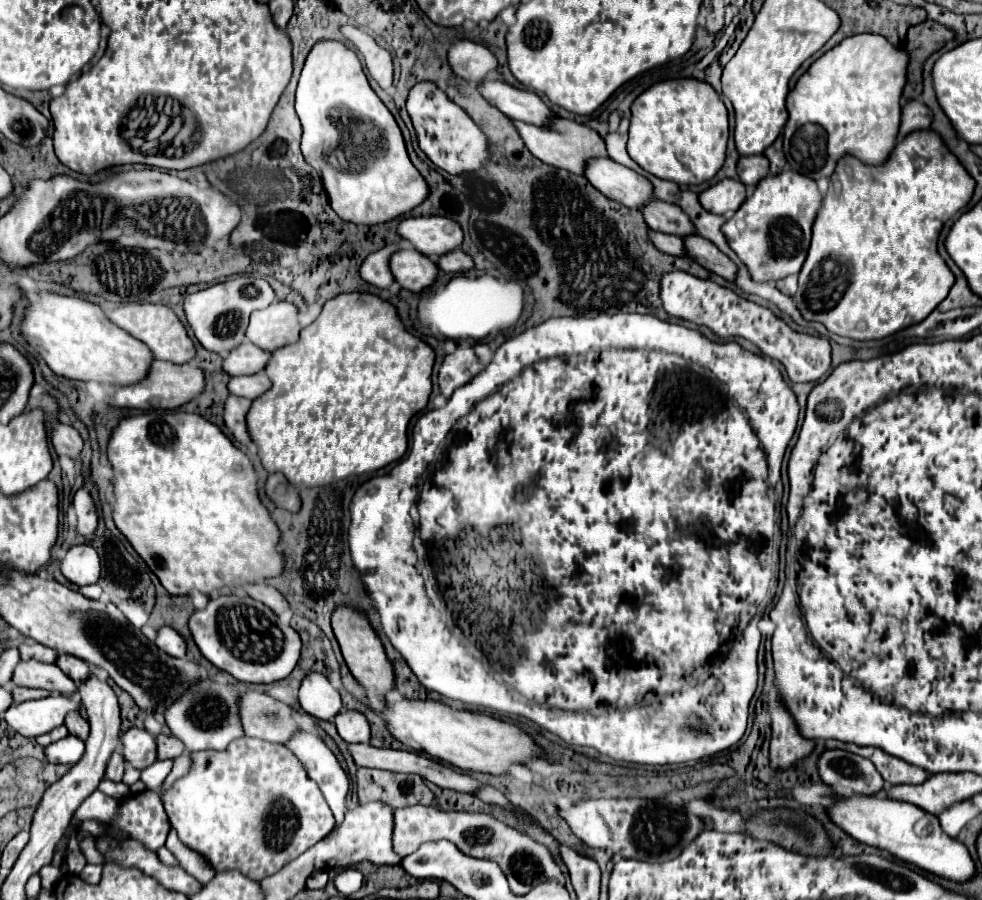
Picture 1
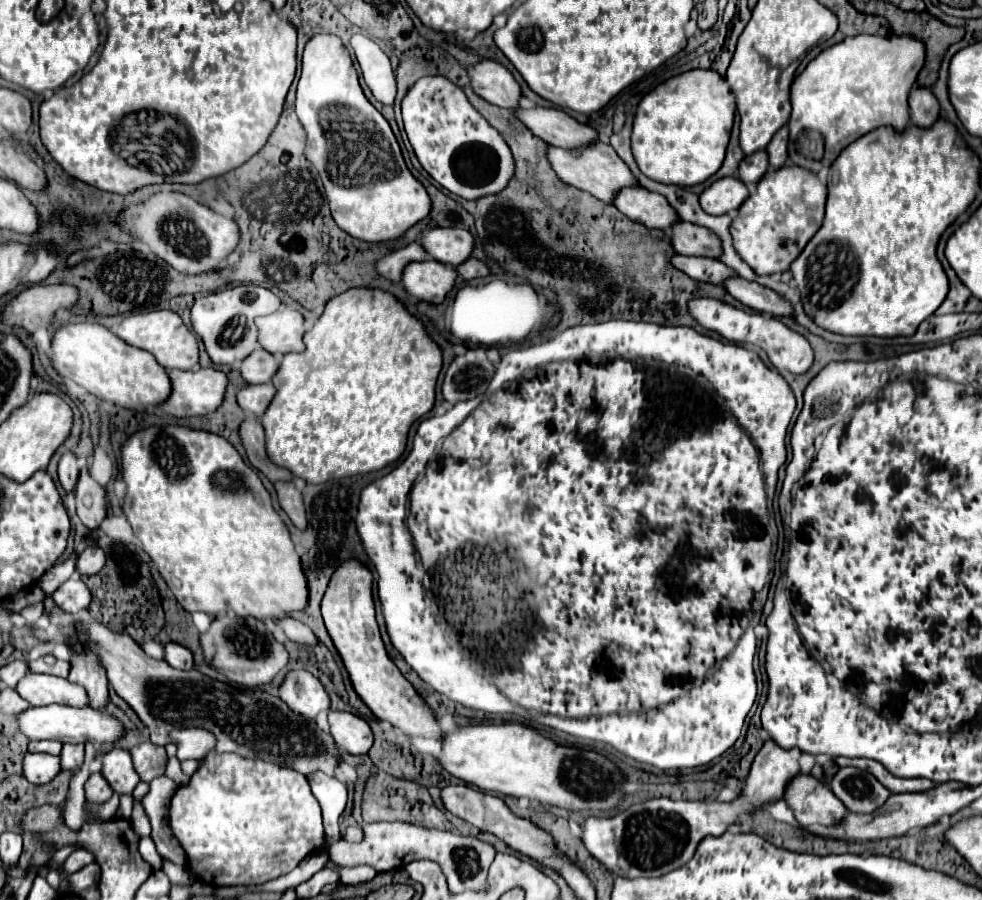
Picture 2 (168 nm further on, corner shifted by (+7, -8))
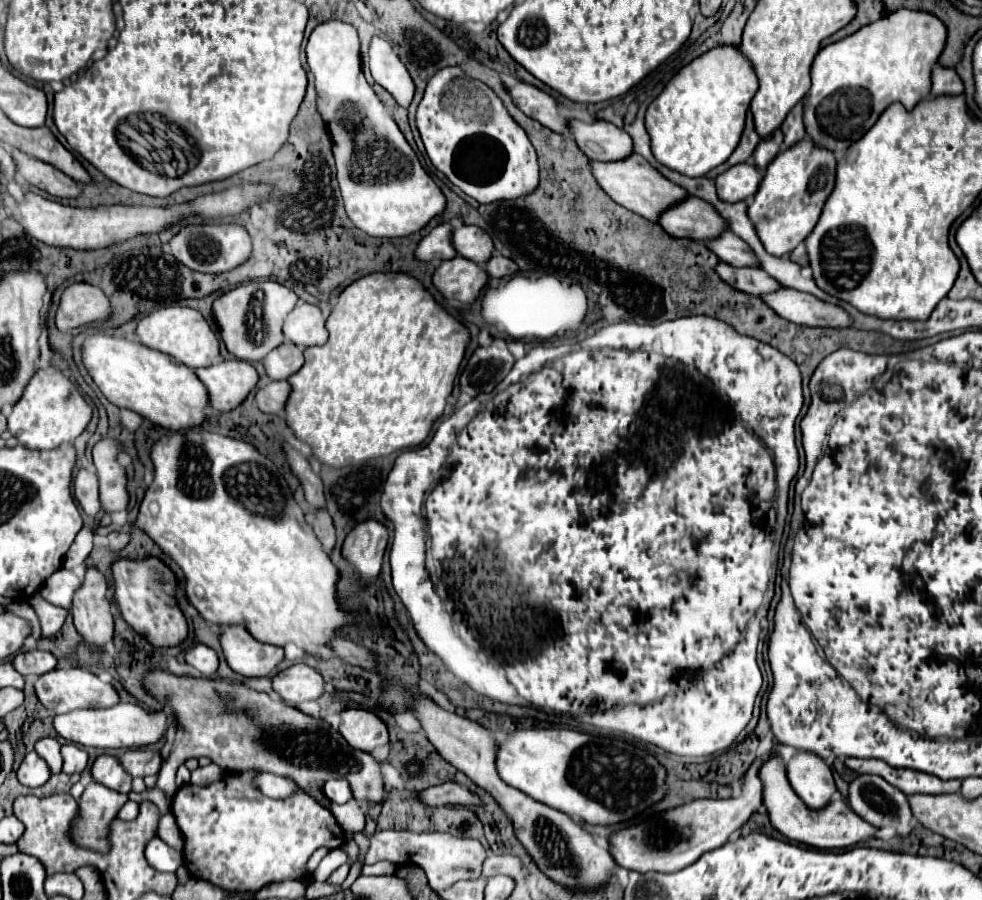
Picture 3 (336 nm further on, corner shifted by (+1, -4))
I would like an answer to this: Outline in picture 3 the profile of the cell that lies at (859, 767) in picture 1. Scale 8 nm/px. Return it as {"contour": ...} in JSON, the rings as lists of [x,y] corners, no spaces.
{"contour":[[[859,774],[851,784],[849,784],[849,806],[853,808],[853,812],[857,812],[863,820],[867,820],[869,824],[883,828],[883,826],[893,826],[897,828],[897,832],[901,836],[907,836],[911,832],[909,820],[911,820],[911,806],[907,806],[907,796],[891,786],[889,782],[885,782],[881,776],[875,774]]]}

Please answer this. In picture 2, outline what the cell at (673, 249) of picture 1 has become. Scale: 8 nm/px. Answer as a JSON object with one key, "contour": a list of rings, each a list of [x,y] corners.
{"contour":[[[675,256],[673,266],[689,274],[693,280],[723,286],[729,278],[735,278],[737,272],[729,268],[727,264],[721,264],[721,260],[715,258],[697,258],[697,256]]]}

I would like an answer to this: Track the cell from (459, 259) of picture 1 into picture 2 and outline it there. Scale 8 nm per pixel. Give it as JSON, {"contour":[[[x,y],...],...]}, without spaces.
{"contour":[[[471,256],[469,260],[465,260],[461,266],[457,266],[457,272],[463,280],[473,280],[473,278],[485,278],[491,274],[491,270],[481,262],[477,260],[475,256]]]}

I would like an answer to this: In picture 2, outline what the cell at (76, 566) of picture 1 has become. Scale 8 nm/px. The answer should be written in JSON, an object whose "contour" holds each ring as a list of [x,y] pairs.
{"contour":[[[89,546],[77,558],[77,572],[81,576],[93,576],[105,566],[105,560],[107,560],[107,556],[105,556],[103,548]]]}

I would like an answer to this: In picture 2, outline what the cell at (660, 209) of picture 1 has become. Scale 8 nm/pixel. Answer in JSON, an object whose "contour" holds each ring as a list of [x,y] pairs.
{"contour":[[[677,222],[673,228],[673,248],[677,254],[685,256],[703,256],[703,258],[719,258],[721,256],[721,240],[715,236],[715,232],[689,224],[689,222]]]}

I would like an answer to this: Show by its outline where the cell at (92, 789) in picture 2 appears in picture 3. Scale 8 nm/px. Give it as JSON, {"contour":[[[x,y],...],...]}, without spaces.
{"contour":[[[91,780],[79,800],[79,816],[85,820],[79,828],[79,840],[91,844],[91,848],[107,848],[107,844],[103,844],[103,832],[107,832],[107,824],[117,816],[125,802],[125,794]]]}

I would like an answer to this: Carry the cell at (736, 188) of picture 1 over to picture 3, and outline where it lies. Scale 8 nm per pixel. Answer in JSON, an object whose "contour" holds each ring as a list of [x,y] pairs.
{"contour":[[[737,164],[715,178],[717,196],[729,204],[741,202],[757,192],[761,178],[763,172],[755,172],[753,164]]]}

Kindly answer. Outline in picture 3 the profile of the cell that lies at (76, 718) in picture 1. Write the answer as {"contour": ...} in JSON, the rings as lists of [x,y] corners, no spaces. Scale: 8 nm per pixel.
{"contour":[[[77,744],[63,746],[63,772],[83,772],[87,768],[87,752]]]}

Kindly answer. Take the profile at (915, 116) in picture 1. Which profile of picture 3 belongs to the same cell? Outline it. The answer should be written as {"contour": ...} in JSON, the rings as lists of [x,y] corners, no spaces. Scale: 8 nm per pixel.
{"contour":[[[935,64],[931,80],[933,80],[931,96],[957,96],[963,92],[963,82],[959,80],[953,68],[943,68]]]}

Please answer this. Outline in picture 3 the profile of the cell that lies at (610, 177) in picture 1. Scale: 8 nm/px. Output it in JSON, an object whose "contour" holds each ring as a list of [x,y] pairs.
{"contour":[[[695,196],[677,202],[673,208],[667,208],[659,216],[659,226],[671,236],[691,240],[709,240],[727,228],[723,220],[719,220],[715,208]]]}

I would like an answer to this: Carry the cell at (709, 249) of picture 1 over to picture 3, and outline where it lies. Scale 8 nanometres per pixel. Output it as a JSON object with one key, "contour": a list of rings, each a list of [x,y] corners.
{"contour":[[[779,288],[769,294],[761,294],[761,300],[771,306],[781,318],[803,326],[829,326],[829,328],[847,328],[851,318],[839,306],[825,304],[807,292],[795,288]]]}

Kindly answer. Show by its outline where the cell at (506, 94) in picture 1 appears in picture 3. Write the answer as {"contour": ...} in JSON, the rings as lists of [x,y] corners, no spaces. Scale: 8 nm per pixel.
{"contour":[[[567,118],[567,124],[575,144],[591,160],[621,160],[623,156],[627,156],[627,152],[633,152],[627,132],[613,126],[611,122],[583,122],[577,118]]]}

